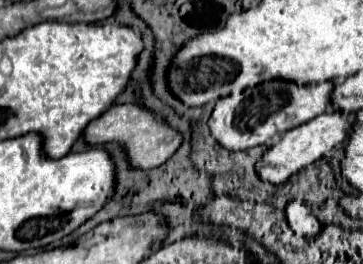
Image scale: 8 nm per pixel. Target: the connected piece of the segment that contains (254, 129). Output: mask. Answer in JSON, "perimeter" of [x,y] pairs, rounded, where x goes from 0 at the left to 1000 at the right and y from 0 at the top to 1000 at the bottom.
{"perimeter":[[[755,295],[722,311],[700,333],[661,348],[656,364],[634,356],[595,379],[590,424],[579,439],[579,500],[584,515],[628,568],[678,568],[694,553],[733,545],[755,515],[771,515],[876,432],[893,432],[909,409],[920,341],[920,303],[909,311],[865,311],[865,318],[821,318],[804,303]]]}

